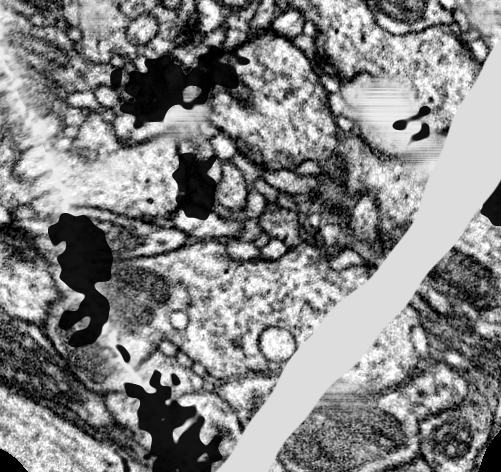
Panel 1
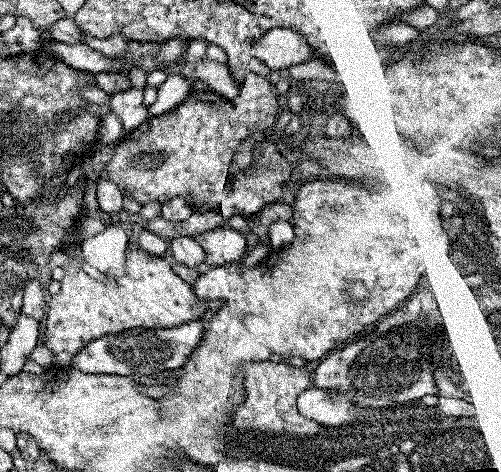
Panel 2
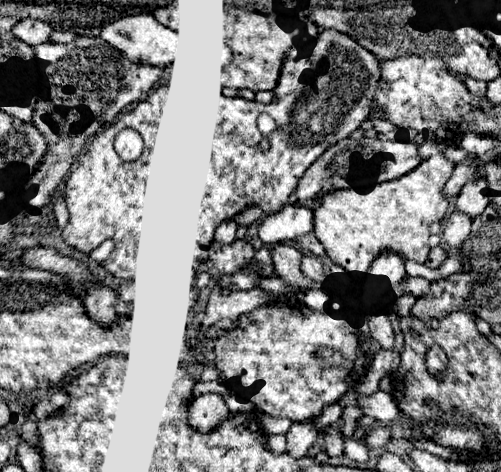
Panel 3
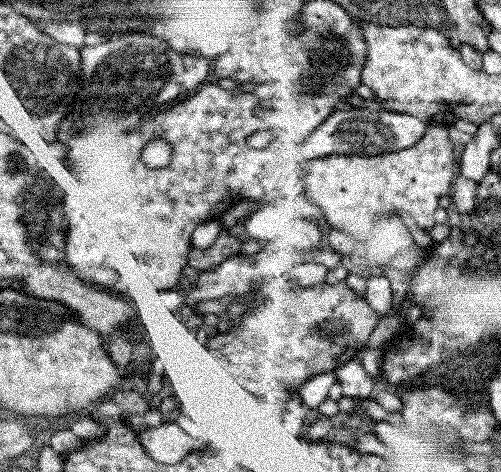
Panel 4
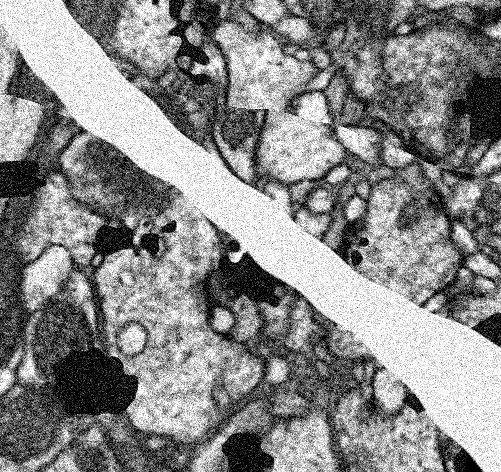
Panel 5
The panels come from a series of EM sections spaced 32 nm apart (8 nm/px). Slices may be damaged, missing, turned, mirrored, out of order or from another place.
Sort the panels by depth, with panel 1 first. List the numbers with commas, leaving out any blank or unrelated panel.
1, 3, 5, 4, 2

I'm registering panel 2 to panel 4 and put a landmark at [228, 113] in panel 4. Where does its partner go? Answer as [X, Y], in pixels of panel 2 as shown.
[294, 329]

